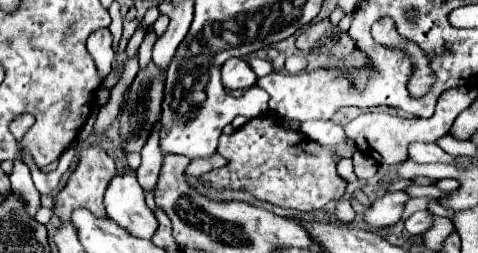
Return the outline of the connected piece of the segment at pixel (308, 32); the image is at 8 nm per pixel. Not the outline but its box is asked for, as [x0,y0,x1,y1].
[295,19,331,51]

